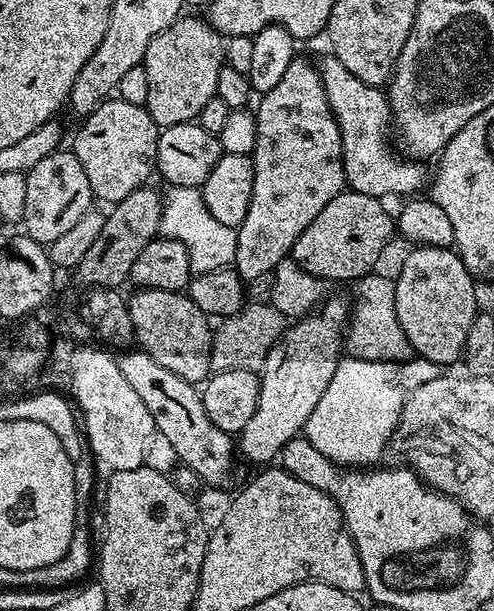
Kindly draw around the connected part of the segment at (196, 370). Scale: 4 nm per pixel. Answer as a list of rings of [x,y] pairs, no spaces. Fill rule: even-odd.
[[[161,290],[135,291],[136,295],[128,298],[130,320],[134,320],[136,342],[139,349],[144,350],[162,368],[170,368],[174,376],[182,376],[182,380],[200,384],[213,373],[212,368],[212,336],[214,326],[209,315],[204,314],[188,298],[184,292],[162,292]]]

